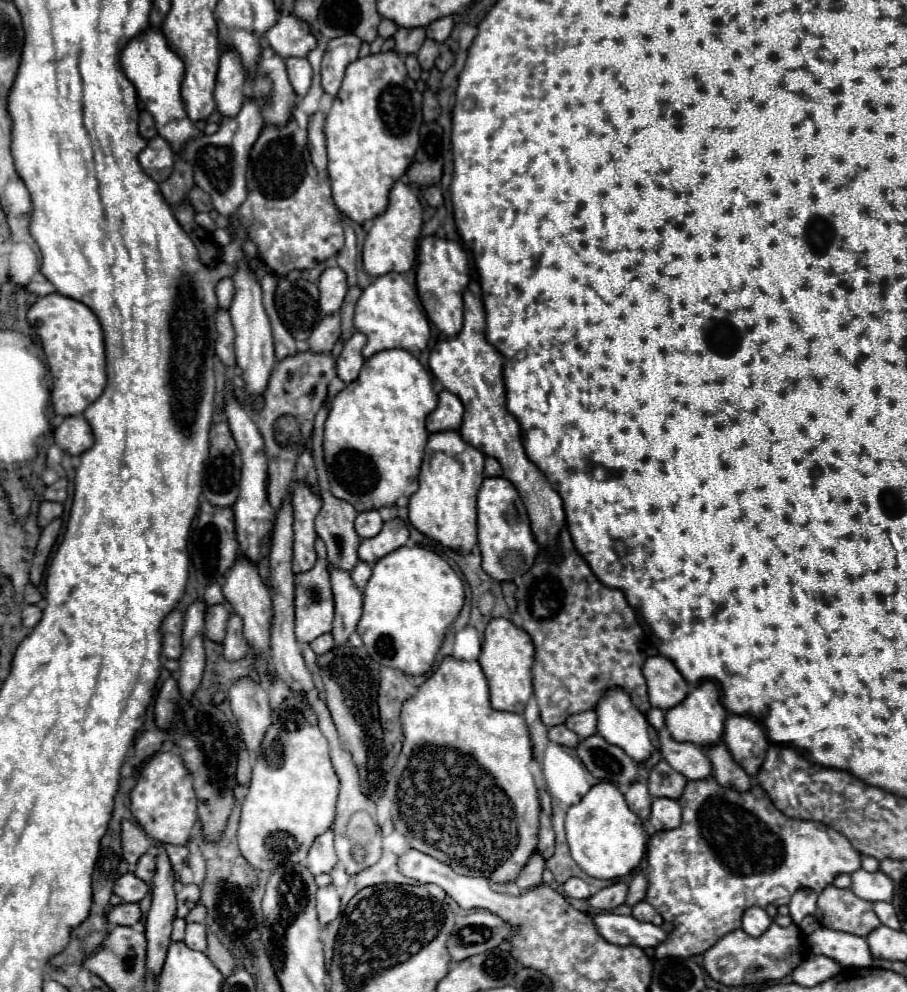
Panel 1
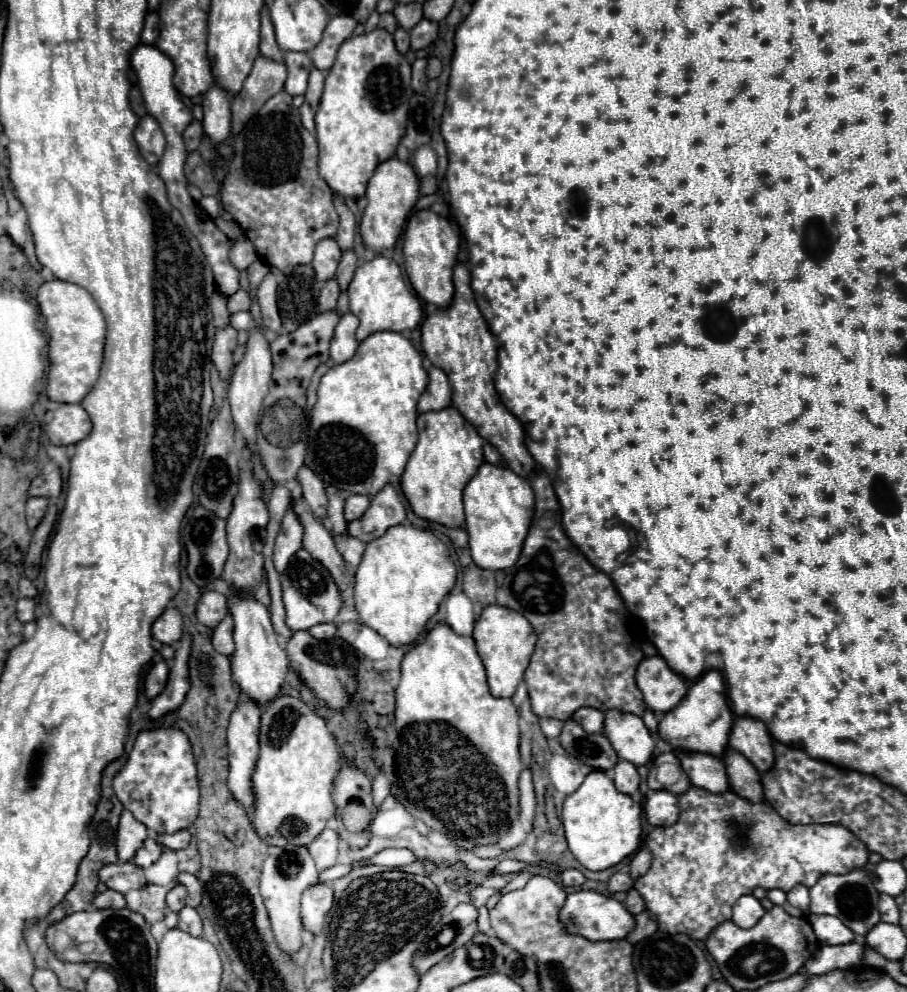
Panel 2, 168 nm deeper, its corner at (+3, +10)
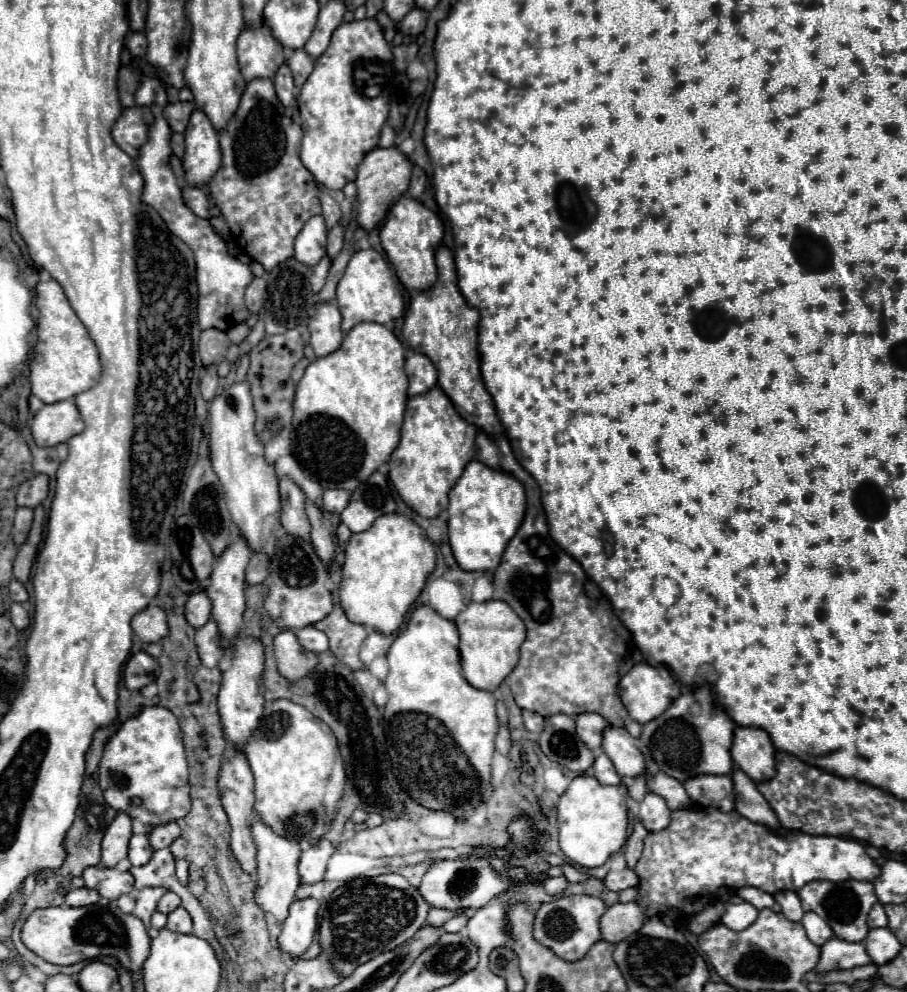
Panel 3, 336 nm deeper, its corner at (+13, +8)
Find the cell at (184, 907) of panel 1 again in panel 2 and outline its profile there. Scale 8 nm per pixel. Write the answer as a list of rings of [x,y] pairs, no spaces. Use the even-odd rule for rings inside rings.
[[[177,884],[169,894],[167,894],[167,908],[173,912],[179,912],[187,904],[187,888],[183,884]]]

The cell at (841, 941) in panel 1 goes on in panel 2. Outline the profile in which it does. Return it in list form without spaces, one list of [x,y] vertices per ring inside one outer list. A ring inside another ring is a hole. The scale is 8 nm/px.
[[[811,914],[809,922],[821,944],[847,944],[847,942],[855,940],[855,934],[835,916]]]

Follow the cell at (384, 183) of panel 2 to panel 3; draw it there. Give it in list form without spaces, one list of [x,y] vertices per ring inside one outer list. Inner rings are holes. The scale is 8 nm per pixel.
[[[375,148],[365,156],[365,160],[359,164],[357,172],[357,224],[365,232],[375,230],[387,216],[389,208],[399,200],[407,188],[409,188],[409,176],[411,176],[411,160],[399,152],[399,148]]]

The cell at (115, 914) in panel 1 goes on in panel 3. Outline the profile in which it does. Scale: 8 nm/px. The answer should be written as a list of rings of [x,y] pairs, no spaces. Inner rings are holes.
[[[91,888],[71,890],[71,892],[65,896],[65,904],[67,904],[67,906],[91,906],[91,904],[97,904],[99,900],[101,900],[99,892],[97,892],[97,890],[91,890]]]

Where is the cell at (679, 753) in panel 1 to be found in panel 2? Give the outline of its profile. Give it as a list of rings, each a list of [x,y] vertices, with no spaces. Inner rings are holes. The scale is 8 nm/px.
[[[679,754],[681,766],[693,786],[703,786],[711,794],[723,794],[729,790],[727,774],[723,774],[723,762],[709,754]]]

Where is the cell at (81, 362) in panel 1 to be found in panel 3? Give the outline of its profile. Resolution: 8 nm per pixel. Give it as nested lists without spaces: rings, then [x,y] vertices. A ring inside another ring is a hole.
[[[39,282],[35,288],[35,306],[39,310],[37,318],[37,346],[31,360],[31,392],[45,404],[75,398],[77,394],[93,388],[101,376],[101,364],[97,346],[91,340],[87,328],[73,312],[59,282]]]

